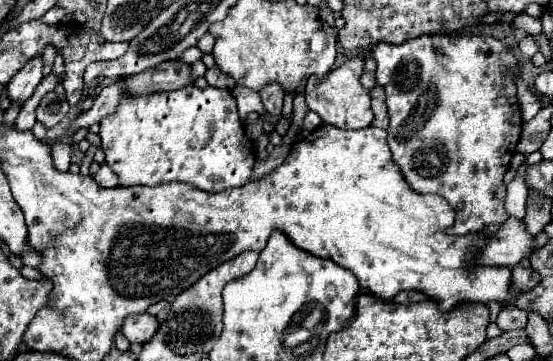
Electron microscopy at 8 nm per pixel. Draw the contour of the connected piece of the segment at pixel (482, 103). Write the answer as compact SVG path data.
M434 34L434 36L418 36L418 38L406 40L402 44L384 44L382 42L372 50L372 56L378 62L376 82L380 86L384 86L384 90L386 90L386 104L388 104L388 118L390 118L390 126L386 132L388 132L390 152L394 156L394 162L398 162L398 166L402 168L406 182L422 194L442 194L450 202L450 206L456 210L456 222L448 230L448 234L464 236L470 232L484 230L488 226L504 224L508 220L508 214L504 210L506 186L502 184L502 176L506 174L506 170L510 166L510 160L514 156L514 150L516 150L516 144L518 144L520 132L522 132L522 116L520 116L520 106L518 106L518 98L516 98L516 78L520 74L522 64L516 60L516 56L510 52L510 48L502 40L496 40L492 36Z

